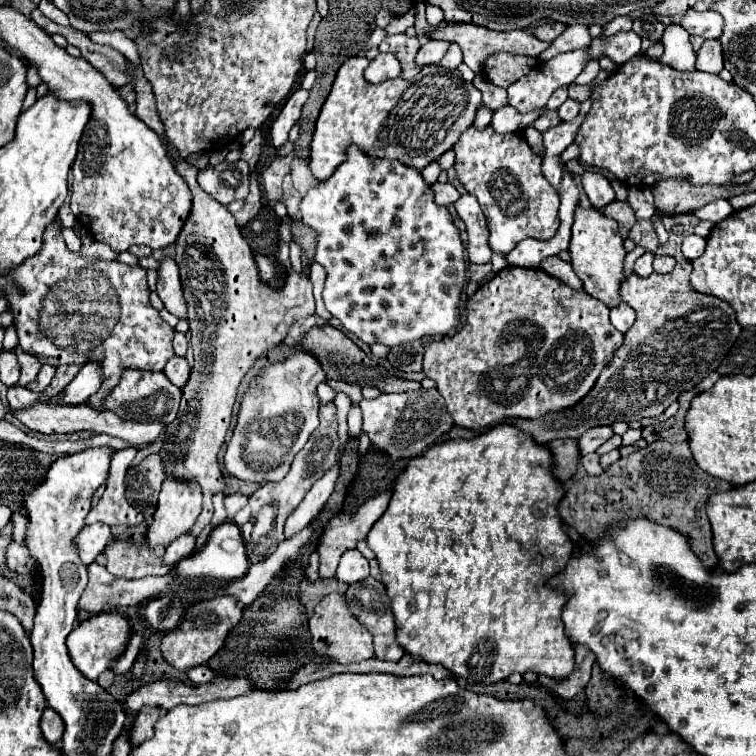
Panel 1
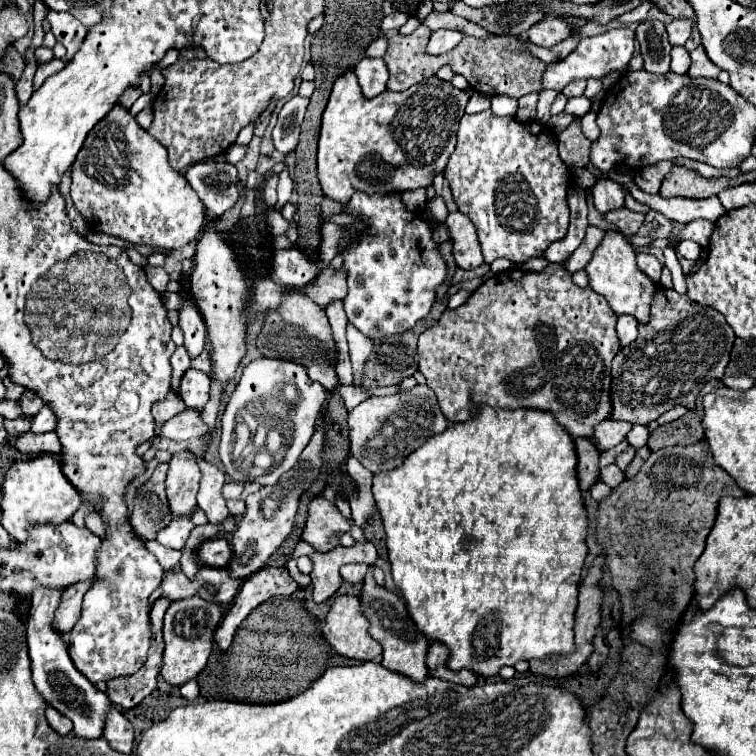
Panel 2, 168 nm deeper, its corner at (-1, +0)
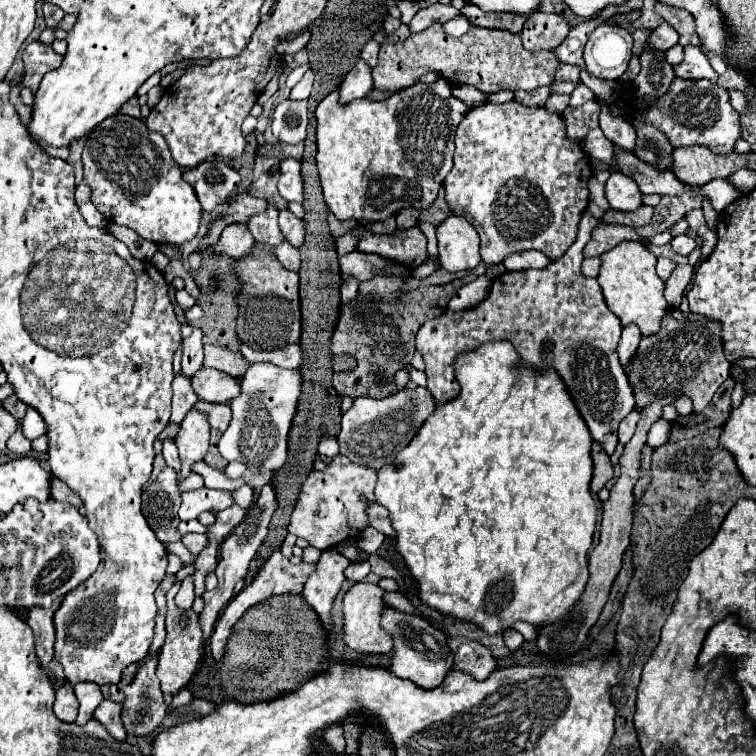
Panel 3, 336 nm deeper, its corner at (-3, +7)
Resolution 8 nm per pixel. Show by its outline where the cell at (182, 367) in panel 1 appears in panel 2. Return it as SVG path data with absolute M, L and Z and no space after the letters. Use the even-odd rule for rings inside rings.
M188 369L180 379L180 397L192 409L204 407L210 393L210 377L198 369Z

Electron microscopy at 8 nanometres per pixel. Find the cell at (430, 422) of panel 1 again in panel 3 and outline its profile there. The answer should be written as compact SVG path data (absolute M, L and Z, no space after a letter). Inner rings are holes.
M420 386L414 390L402 388L398 394L384 400L356 398L352 408L342 416L342 430L338 434L340 454L356 464L380 470L408 446L408 442L414 438L424 420L434 412L434 408L436 404L432 394Z

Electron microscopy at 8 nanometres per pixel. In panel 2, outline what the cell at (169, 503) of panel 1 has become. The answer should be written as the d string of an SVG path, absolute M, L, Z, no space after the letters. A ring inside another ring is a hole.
M190 451L174 453L170 459L170 469L166 477L166 495L170 503L172 517L190 515L196 507L200 469Z

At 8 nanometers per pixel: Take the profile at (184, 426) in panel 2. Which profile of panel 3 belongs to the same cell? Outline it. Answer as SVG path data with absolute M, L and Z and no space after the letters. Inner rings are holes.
M196 402L194 406L196 410L204 412L208 416L208 422L212 428L218 428L220 432L224 432L232 420L232 410L230 404L210 404L210 402Z

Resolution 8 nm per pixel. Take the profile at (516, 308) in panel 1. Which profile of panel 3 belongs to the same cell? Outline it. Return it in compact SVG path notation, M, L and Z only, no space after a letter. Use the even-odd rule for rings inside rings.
M586 212L580 220L576 242L562 258L542 270L504 272L492 282L490 294L482 304L464 312L446 310L440 318L428 320L420 328L416 348L424 356L428 390L436 402L452 400L460 392L454 378L454 358L460 352L468 352L486 342L508 340L518 350L522 364L554 368L560 374L592 438L602 444L606 454L616 450L618 424L634 410L636 400L616 352L622 324L606 306L598 280L586 278L580 272L584 260L582 248L588 244L596 224L598 220Z

